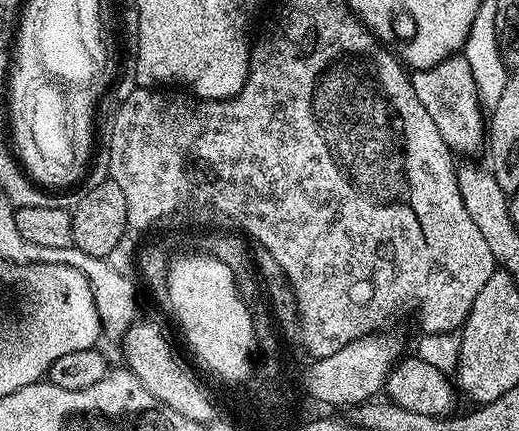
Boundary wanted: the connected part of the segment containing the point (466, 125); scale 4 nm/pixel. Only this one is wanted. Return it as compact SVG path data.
M456 54L442 60L432 68L420 68L410 73L413 94L417 94L421 106L433 118L441 138L452 153L459 152L463 158L475 158L485 148L485 104L479 98L477 82L469 66L466 55Z

